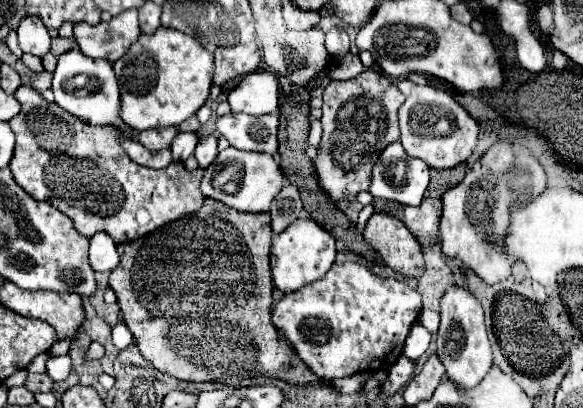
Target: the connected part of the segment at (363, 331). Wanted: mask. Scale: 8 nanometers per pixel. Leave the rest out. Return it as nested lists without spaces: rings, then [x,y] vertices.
[[[343,262],[333,264],[333,268],[321,280],[307,284],[293,294],[285,294],[273,310],[273,324],[317,376],[335,380],[359,374],[361,370],[391,366],[391,358],[397,358],[397,354],[403,352],[405,338],[419,314],[421,296],[417,296],[411,286],[395,278],[375,276],[361,264]]]

